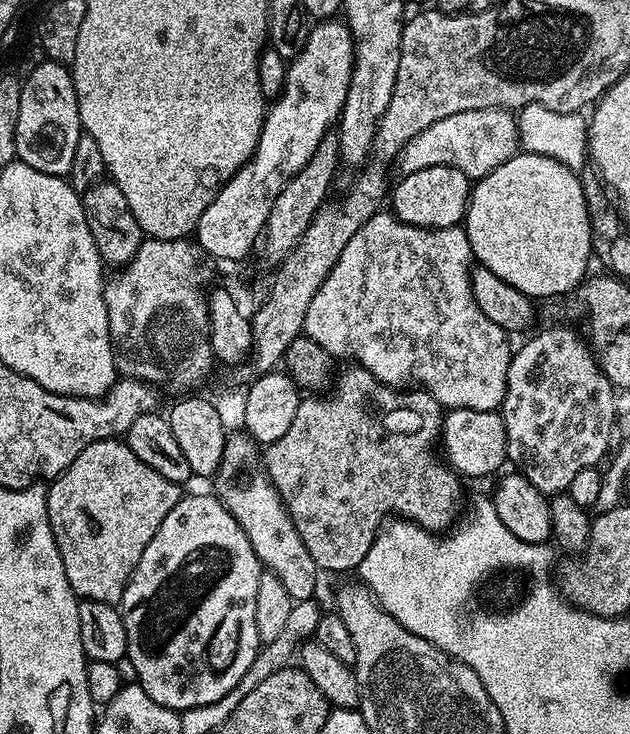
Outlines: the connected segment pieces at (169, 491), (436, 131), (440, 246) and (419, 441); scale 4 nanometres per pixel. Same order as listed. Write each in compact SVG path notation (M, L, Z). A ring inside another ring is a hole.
M109 438L95 440L86 446L86 450L82 450L82 454L70 462L61 476L47 485L46 495L50 526L73 592L80 600L106 602L116 606L142 558L142 550L146 550L150 538L158 534L162 518L166 518L166 514L170 514L170 510L174 510L180 501L182 488L162 478L158 470L150 470L150 466L146 466L146 462L142 462L142 458L138 458L138 454L134 454L134 450L130 450L123 439Z
M483 108L450 114L434 122L434 126L426 126L422 134L406 142L399 154L398 165L401 168L399 171L406 176L414 174L414 170L426 170L426 166L450 166L478 181L498 170L502 162L517 155L517 152L516 116L506 108Z
M377 210L368 221L346 242L346 250L342 250L337 264L330 270L327 278L322 282L320 289L310 299L310 306L306 310L303 335L308 336L328 352L332 358L344 360L343 362L355 362L364 367L386 385L396 386L400 383L400 372L404 376L409 376L421 389L429 392L436 399L437 403L445 409L465 408L466 410L486 410L487 412L497 411L504 403L506 394L506 382L508 381L508 367L512 361L513 345L508 345L509 333L498 327L474 302L472 287L468 281L470 275L470 265L473 263L472 247L468 241L468 234L463 227L455 228L419 228L413 224L402 222L392 215L388 210Z
M346 368L343 371L344 384L340 384L336 404L305 404L301 399L290 430L262 452L264 471L284 501L306 550L310 550L310 558L314 558L317 569L324 571L325 568L328 572L359 569L392 511L401 512L405 521L427 530L451 529L452 519L460 508L462 483L461 477L443 459L435 460L433 447L424 448L424 440L428 440L424 433L380 436L380 424L364 420L364 396L372 392L372 380L364 376L364 371L349 372Z

